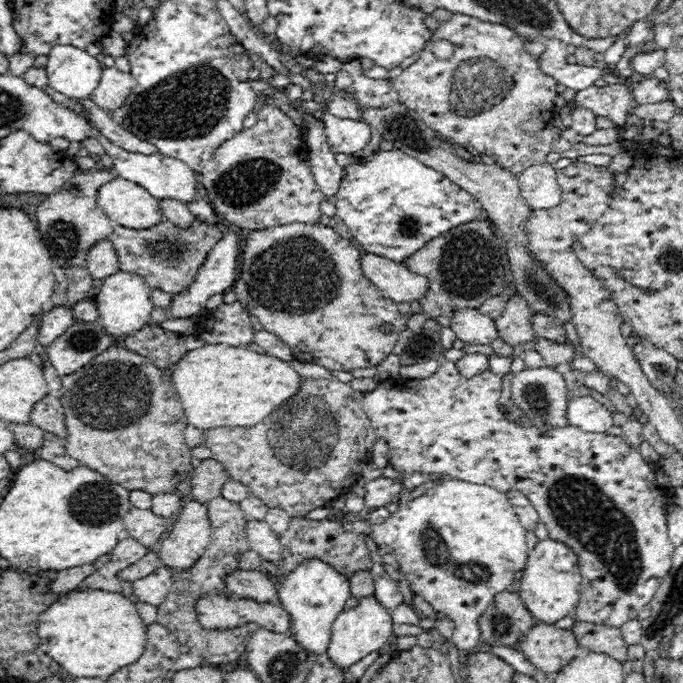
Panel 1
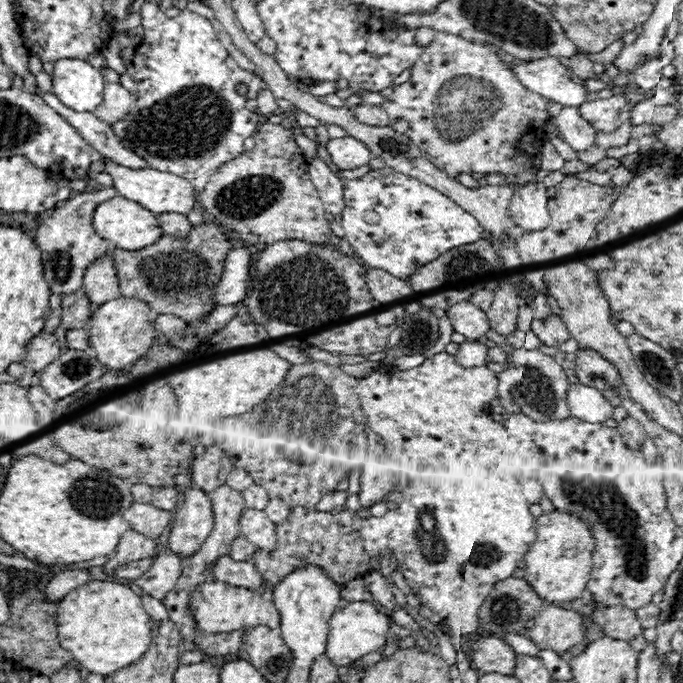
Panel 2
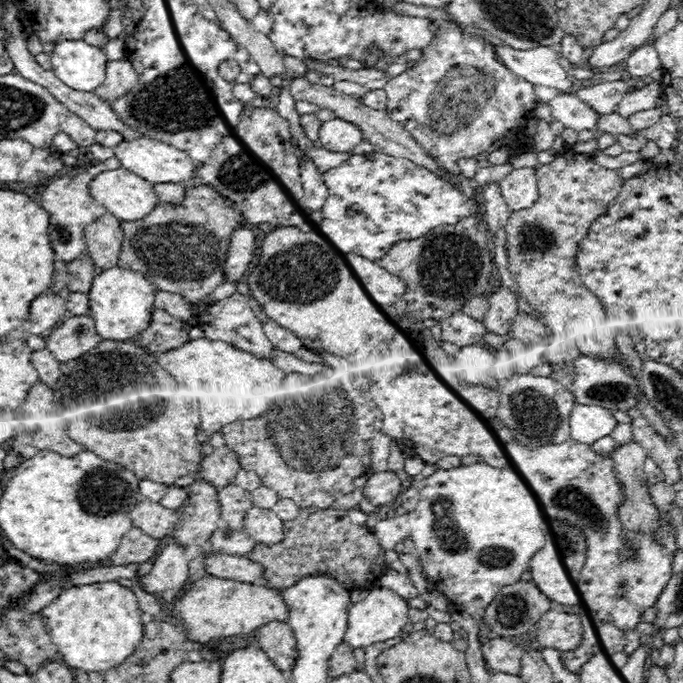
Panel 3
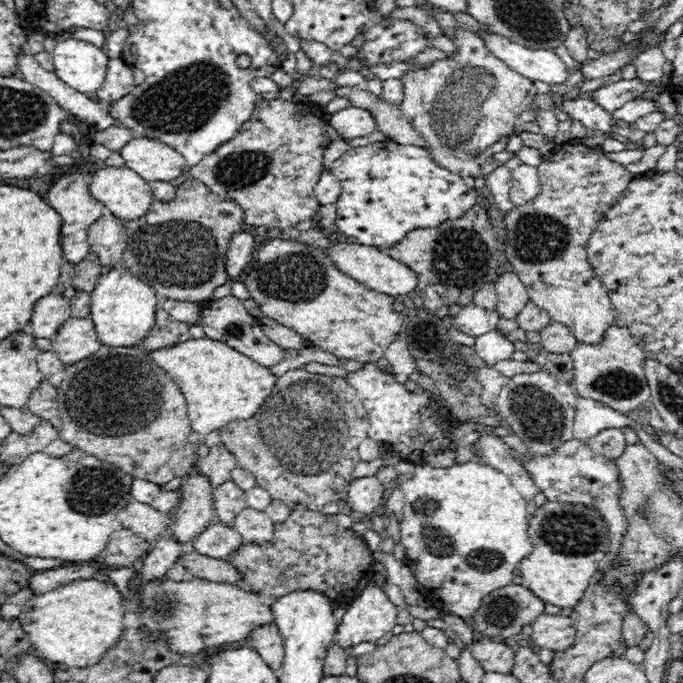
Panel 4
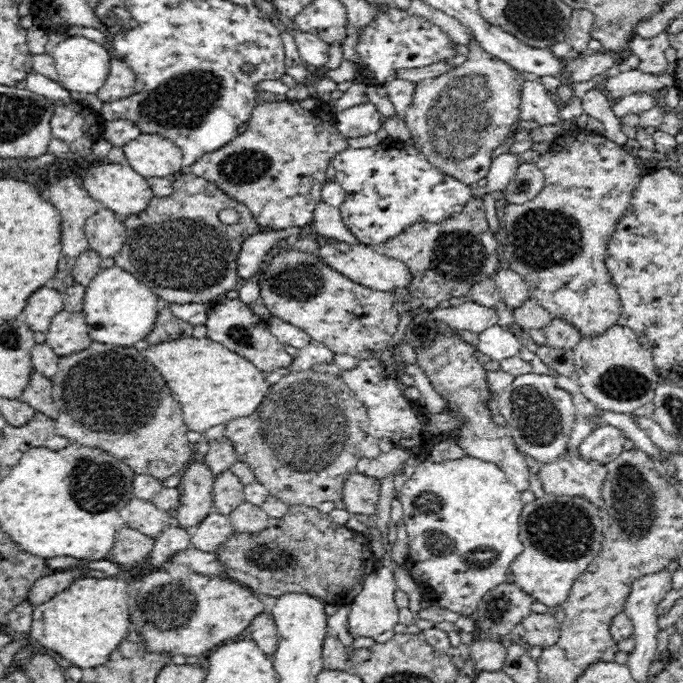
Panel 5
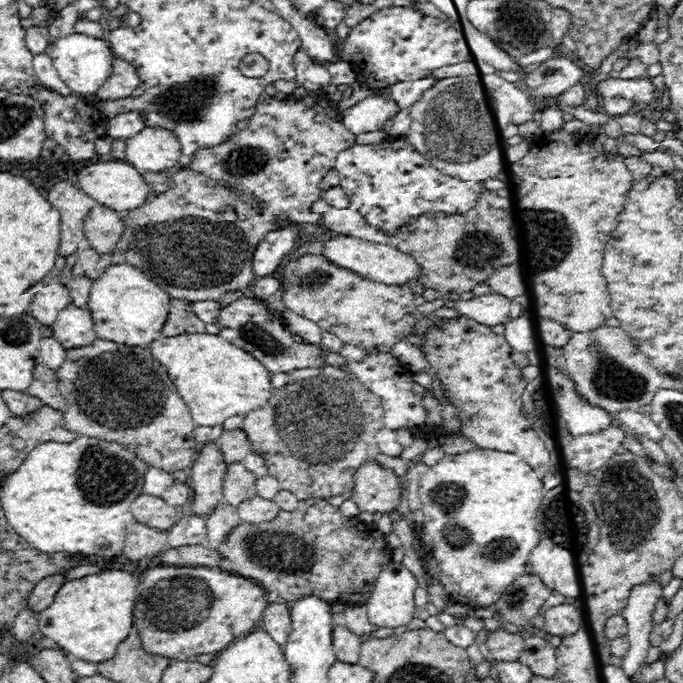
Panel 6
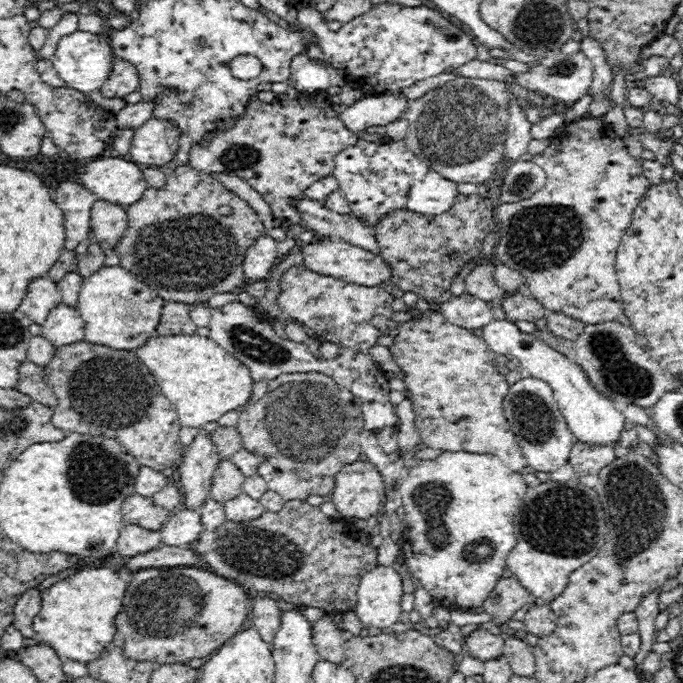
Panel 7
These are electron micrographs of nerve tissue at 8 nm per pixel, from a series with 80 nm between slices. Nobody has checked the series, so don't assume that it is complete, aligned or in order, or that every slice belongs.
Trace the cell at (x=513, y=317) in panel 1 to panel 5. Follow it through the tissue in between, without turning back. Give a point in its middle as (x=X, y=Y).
(x=514, y=291)

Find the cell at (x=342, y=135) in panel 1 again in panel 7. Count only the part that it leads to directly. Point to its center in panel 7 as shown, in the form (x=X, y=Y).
(x=376, y=110)

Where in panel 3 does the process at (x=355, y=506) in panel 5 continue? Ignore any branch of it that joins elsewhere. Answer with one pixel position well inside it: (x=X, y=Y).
(x=382, y=489)

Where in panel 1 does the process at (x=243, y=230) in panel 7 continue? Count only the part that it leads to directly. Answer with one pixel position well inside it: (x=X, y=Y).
(x=165, y=257)

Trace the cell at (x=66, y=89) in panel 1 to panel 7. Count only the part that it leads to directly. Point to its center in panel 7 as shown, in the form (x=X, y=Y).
(x=85, y=61)

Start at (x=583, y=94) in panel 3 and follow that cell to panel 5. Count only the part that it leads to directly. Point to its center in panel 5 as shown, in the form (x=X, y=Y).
(x=615, y=88)

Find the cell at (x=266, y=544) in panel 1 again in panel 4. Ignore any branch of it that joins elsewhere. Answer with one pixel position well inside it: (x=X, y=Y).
(x=255, y=526)

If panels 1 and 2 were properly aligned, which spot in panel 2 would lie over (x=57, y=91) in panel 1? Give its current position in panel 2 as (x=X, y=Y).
(x=59, y=106)

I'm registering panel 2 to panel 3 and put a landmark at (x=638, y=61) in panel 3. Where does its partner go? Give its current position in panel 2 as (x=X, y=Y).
(x=648, y=73)

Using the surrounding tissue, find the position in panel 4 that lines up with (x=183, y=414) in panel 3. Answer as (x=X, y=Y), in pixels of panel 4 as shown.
(x=176, y=419)

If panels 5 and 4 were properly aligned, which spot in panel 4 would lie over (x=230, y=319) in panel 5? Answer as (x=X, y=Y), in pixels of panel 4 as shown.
(x=226, y=317)

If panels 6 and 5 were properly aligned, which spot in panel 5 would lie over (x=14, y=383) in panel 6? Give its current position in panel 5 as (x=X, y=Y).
(x=6, y=385)

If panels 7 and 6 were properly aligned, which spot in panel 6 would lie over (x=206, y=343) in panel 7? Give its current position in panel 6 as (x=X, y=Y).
(x=216, y=340)

